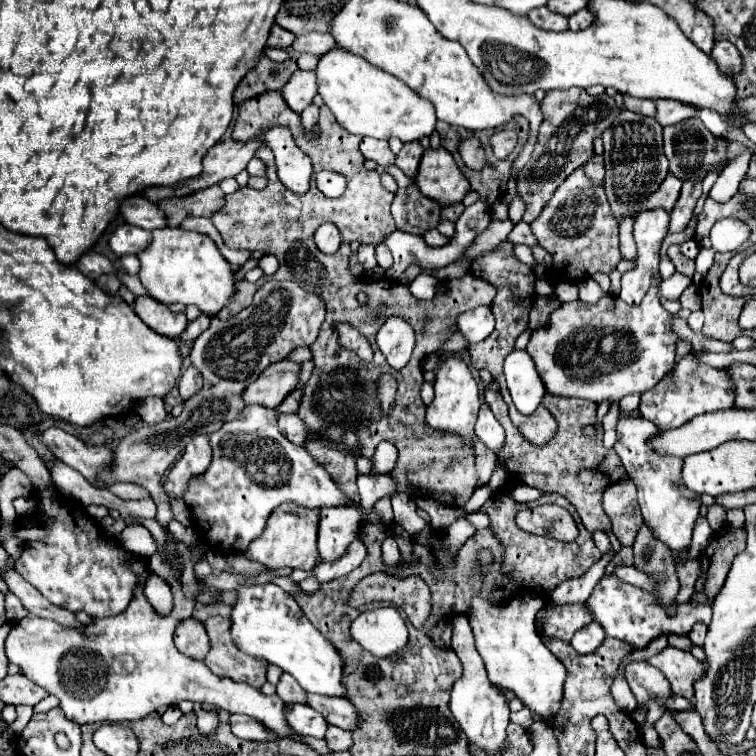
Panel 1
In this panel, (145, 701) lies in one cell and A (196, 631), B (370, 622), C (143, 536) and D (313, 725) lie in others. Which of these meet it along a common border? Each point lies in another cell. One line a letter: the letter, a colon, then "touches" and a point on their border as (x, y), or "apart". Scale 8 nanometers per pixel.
A: touches (177, 647)
B: apart
C: touches (145, 557)
D: touches (288, 723)

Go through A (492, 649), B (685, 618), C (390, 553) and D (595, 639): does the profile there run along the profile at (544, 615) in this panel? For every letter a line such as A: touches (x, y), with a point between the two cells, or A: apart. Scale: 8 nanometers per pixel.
A: touches (536, 623)
B: touches (588, 610)
C: apart
D: touches (579, 629)

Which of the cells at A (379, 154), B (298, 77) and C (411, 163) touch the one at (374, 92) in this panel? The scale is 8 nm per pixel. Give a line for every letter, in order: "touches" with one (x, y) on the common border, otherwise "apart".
A: touches (376, 138)
B: touches (316, 81)
C: touches (412, 141)

